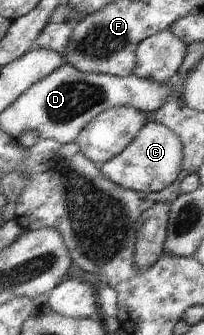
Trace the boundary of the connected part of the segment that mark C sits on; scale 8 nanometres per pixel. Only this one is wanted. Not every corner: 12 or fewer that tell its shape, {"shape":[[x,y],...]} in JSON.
{"shape":[[150,120],[124,151],[98,165],[104,179],[159,192],[180,173],[183,145]]}

